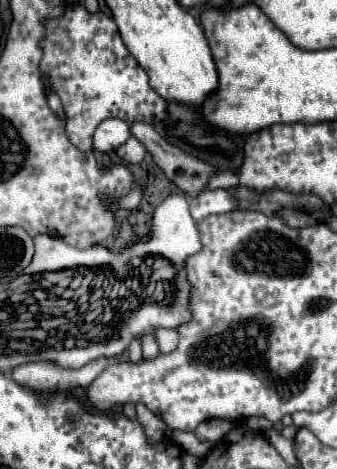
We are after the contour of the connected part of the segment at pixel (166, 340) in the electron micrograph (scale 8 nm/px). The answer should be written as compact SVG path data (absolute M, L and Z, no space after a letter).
M157 327L155 337L157 337L157 343L159 343L159 351L161 353L171 353L177 347L177 331L175 329Z

